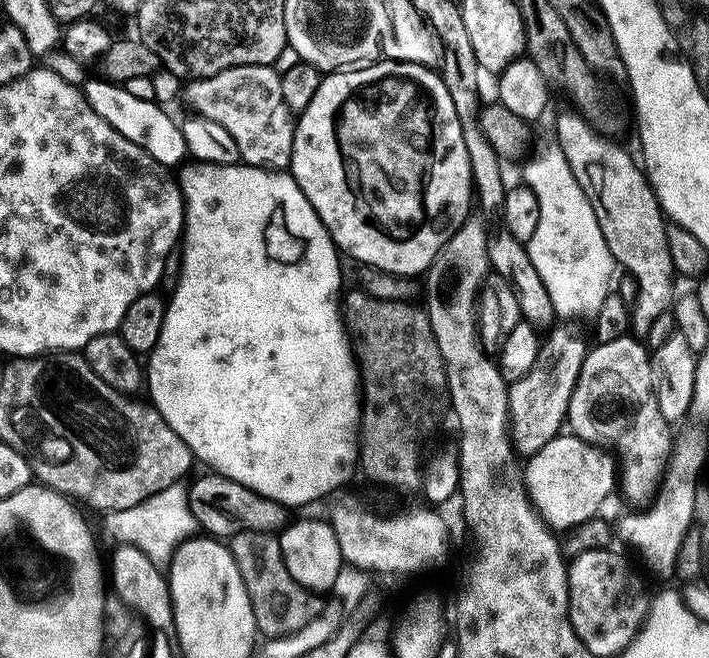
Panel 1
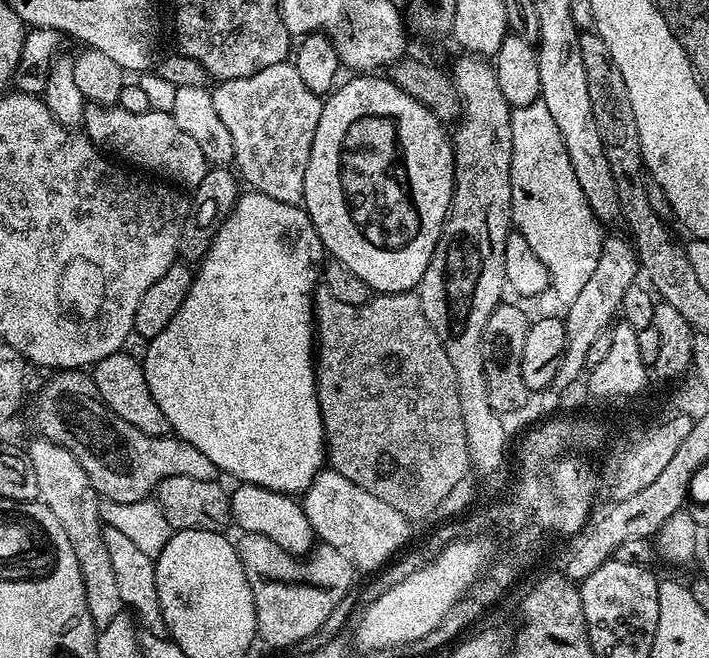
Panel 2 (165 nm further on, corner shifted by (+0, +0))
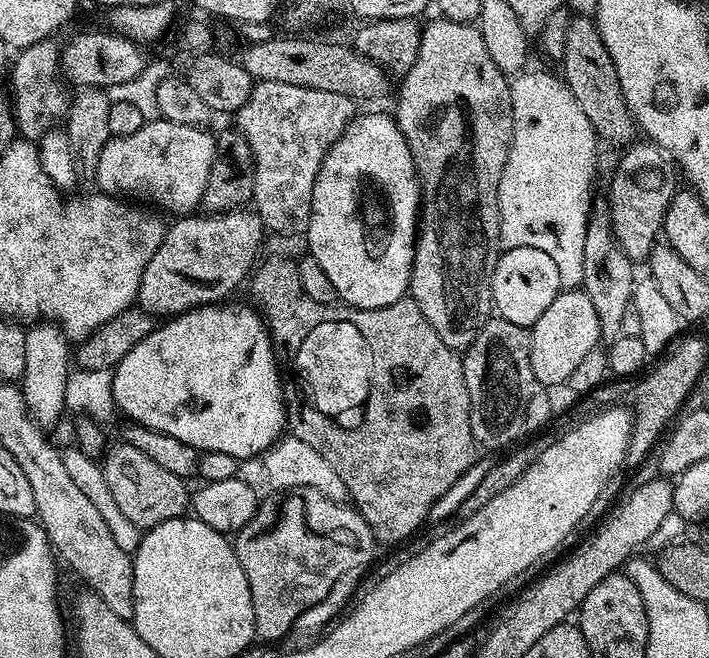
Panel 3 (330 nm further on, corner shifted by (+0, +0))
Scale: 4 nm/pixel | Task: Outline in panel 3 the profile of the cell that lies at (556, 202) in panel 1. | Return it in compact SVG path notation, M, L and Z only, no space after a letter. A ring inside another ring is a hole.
M525 70L513 75L512 90L512 141L508 147L506 166L498 182L498 214L500 215L500 243L505 249L533 248L554 258L558 266L560 287L576 290L584 283L584 252L588 217L592 214L592 179L596 176L596 144L598 137L590 119L578 106L574 94L559 75Z

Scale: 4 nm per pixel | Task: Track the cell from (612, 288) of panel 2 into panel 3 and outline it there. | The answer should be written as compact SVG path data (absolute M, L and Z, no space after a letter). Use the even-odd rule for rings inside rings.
M632 142L623 149L624 157L617 162L616 169L612 172L612 181L608 184L608 200L606 199L614 238L633 262L647 261L664 227L666 210L678 191L677 173L669 157L660 145L643 143Z

